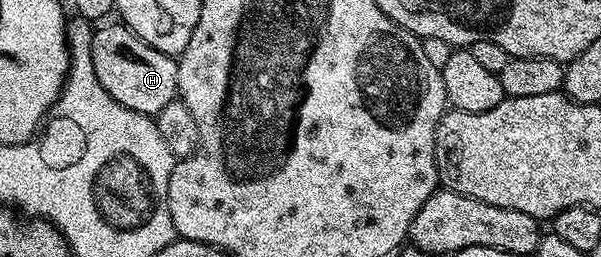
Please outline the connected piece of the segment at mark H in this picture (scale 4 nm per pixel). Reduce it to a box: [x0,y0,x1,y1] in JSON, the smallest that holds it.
[91,23,178,115]

